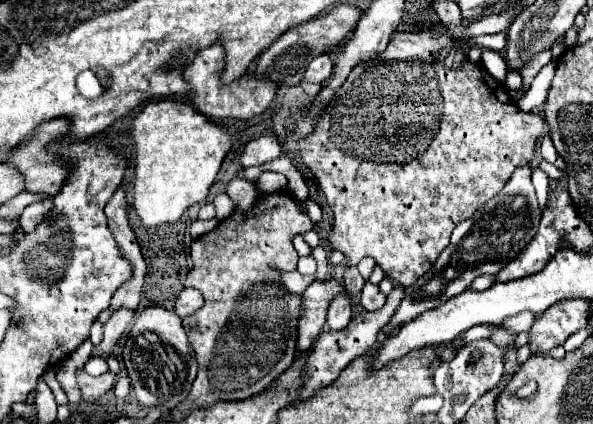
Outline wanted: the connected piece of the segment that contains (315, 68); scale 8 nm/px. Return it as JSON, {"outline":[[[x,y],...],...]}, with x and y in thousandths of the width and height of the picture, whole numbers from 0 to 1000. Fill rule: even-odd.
{"outline":[[[540,130],[540,134],[526,139],[516,163],[516,191],[523,191],[523,196],[553,191],[560,177],[560,158],[563,158],[563,149],[560,149],[556,130]]]}

